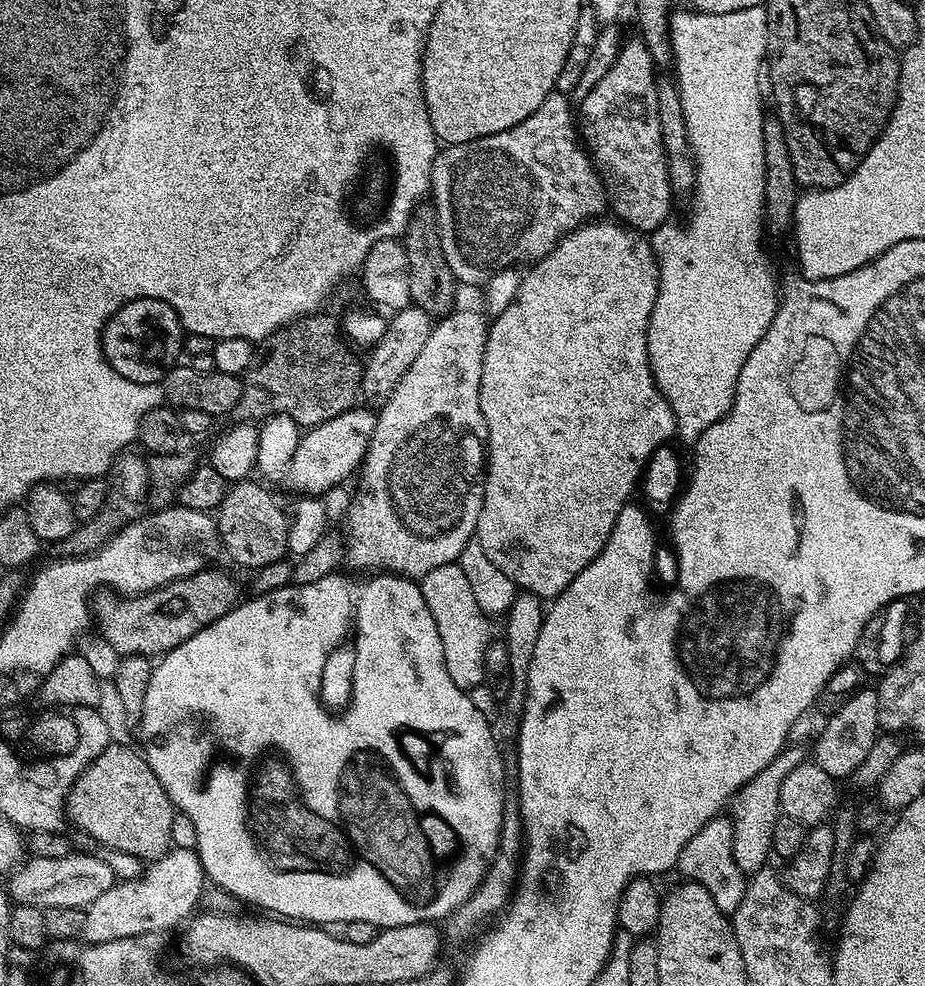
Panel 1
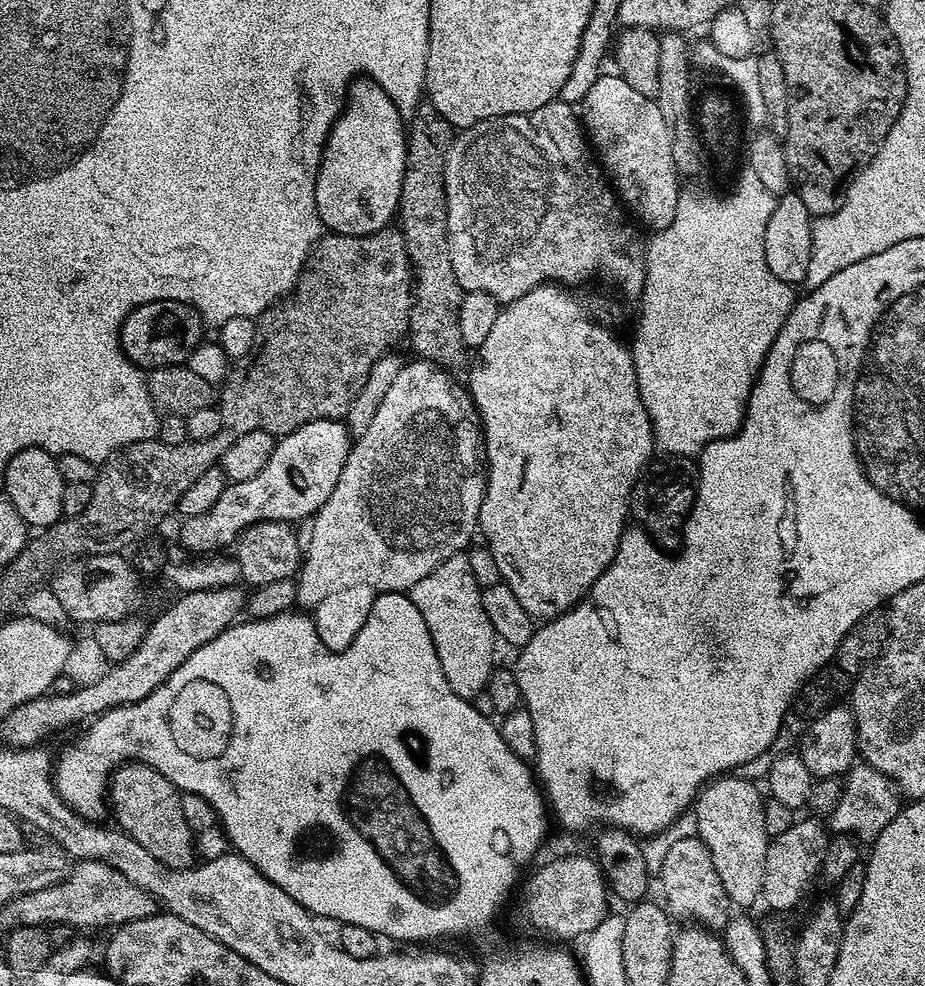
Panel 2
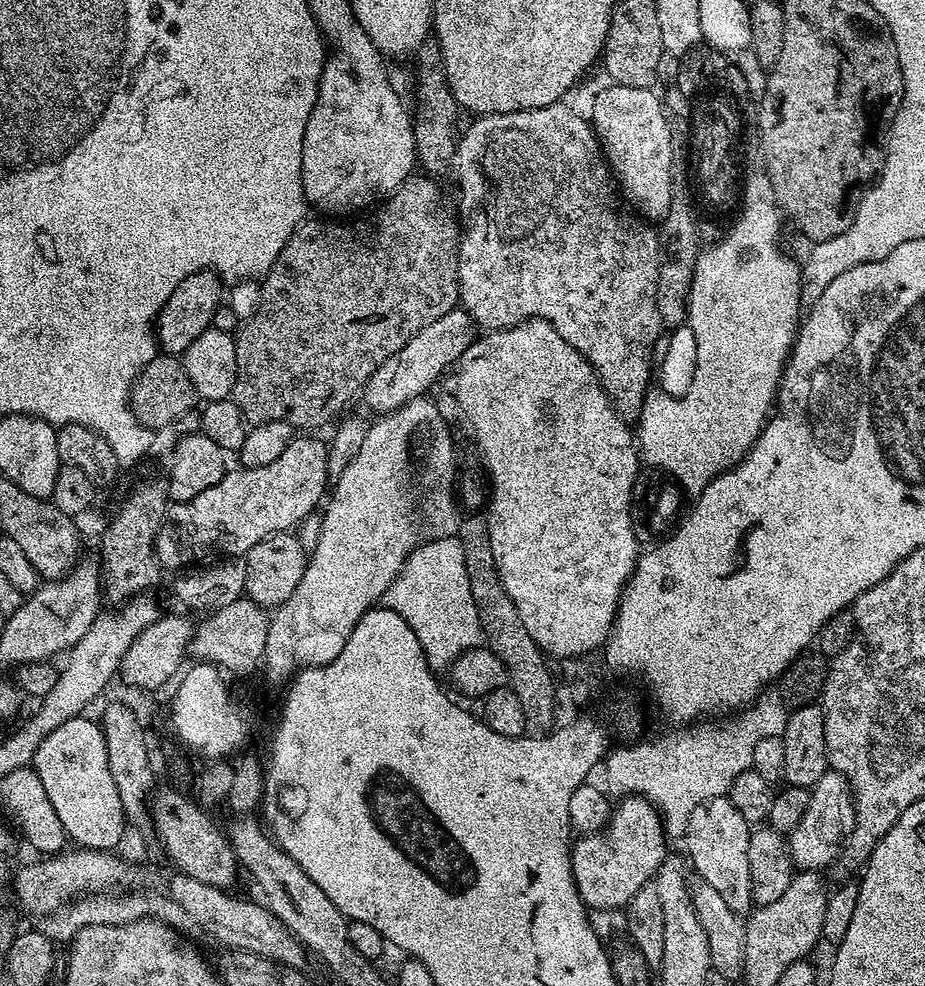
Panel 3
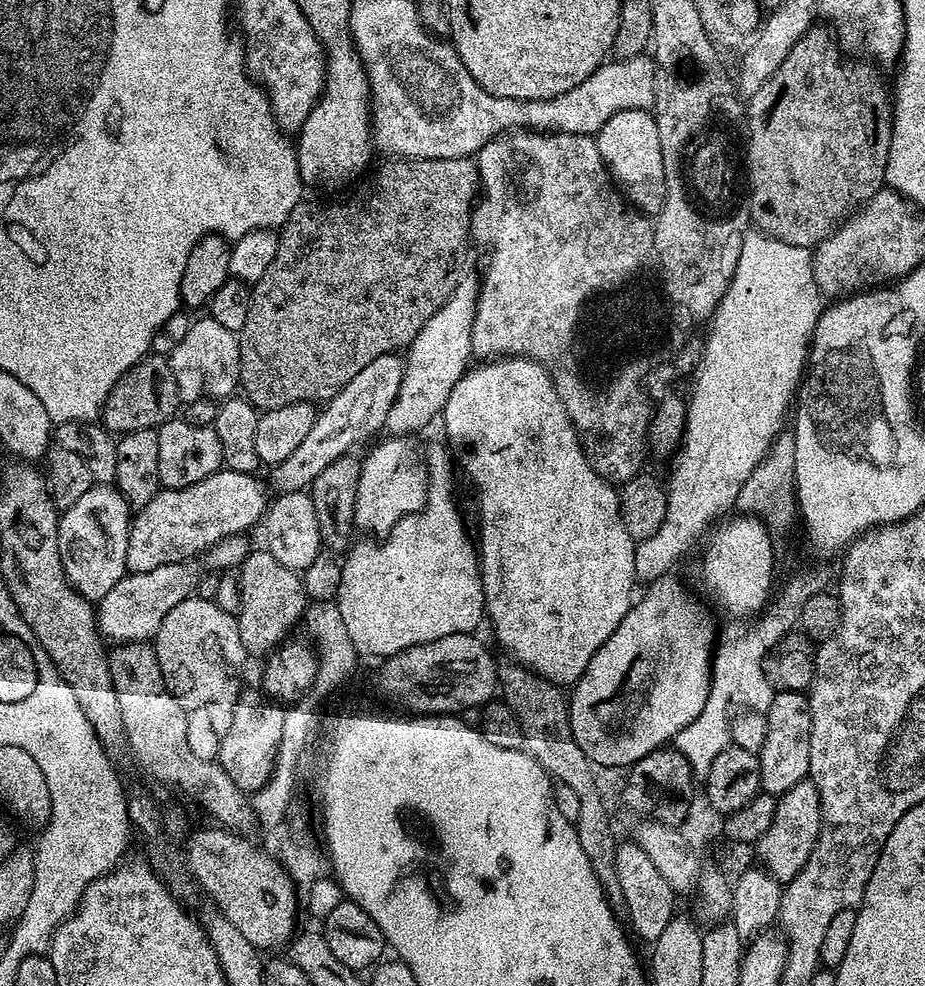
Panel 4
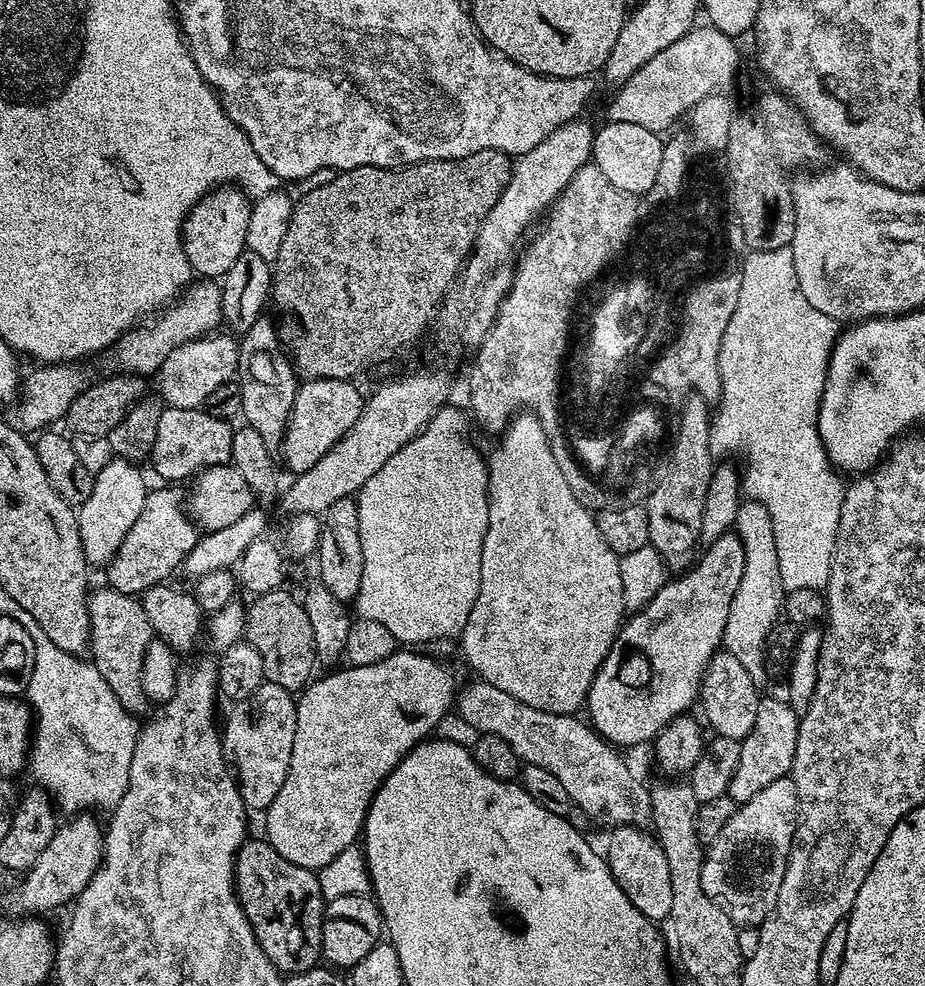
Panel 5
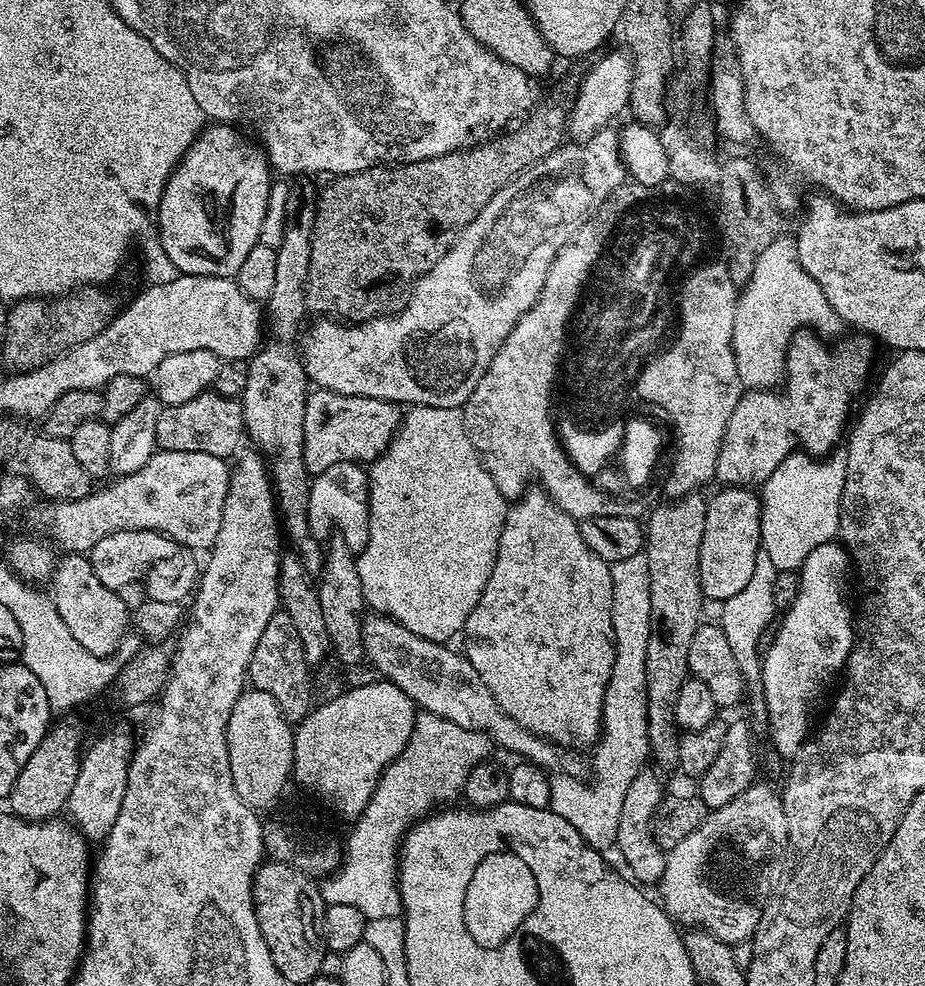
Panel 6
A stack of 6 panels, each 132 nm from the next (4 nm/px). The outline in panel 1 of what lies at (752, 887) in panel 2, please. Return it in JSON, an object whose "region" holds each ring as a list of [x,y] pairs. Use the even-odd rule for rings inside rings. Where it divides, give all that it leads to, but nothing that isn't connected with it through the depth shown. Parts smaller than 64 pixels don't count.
{"region":[[[788,749],[775,756],[773,762],[760,770],[749,782],[737,791],[730,802],[730,819],[734,828],[734,850],[735,861],[745,874],[751,874],[765,867],[769,861],[768,856],[772,854],[773,826],[780,811],[781,783],[785,781],[786,775],[794,770],[795,766],[802,766],[805,761],[788,762]]]}

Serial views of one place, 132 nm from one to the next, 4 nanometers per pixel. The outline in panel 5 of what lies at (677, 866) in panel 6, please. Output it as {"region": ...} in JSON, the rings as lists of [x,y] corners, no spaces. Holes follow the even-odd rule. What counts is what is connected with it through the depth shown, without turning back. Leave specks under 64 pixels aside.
{"region":[[[791,775],[778,778],[778,782],[770,782],[766,790],[754,794],[750,802],[739,805],[735,814],[718,830],[713,840],[707,841],[704,849],[705,861],[733,860],[736,863],[736,872],[728,868],[725,872],[709,867],[706,872],[706,887],[708,895],[716,901],[720,907],[726,910],[728,917],[738,926],[759,926],[776,906],[776,889],[780,887],[784,871],[788,865],[788,856],[792,852],[792,838],[796,835],[796,821],[800,818],[800,803],[796,787]]]}

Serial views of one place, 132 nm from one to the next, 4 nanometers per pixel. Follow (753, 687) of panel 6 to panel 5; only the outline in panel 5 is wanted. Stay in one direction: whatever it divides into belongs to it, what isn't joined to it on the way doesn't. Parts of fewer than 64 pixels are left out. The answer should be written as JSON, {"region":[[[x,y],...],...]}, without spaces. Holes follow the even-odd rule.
{"region":[[[745,499],[741,503],[734,531],[740,537],[744,549],[746,550],[746,571],[742,574],[742,583],[738,586],[738,591],[734,593],[734,602],[730,602],[730,615],[726,617],[726,630],[722,641],[723,651],[734,654],[742,666],[746,666],[746,674],[754,678],[757,686],[764,686],[770,680],[767,670],[764,668],[764,643],[766,634],[776,621],[782,616],[782,601],[786,595],[782,582],[780,581],[780,541],[774,538],[774,522],[770,518],[768,508],[764,504],[759,504],[757,500]]]}

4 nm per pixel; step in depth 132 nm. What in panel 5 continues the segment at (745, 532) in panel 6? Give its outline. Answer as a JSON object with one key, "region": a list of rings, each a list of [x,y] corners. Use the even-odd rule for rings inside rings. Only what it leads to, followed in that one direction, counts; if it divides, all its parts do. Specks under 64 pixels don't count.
{"region":[[[735,531],[722,533],[703,551],[691,570],[669,579],[662,590],[650,598],[647,606],[625,619],[590,686],[586,701],[587,719],[613,746],[655,741],[675,716],[685,715],[691,709],[688,707],[697,703],[708,659],[721,647],[726,617],[730,615],[730,602],[734,602],[734,593],[738,591],[742,574],[746,571],[746,550]]]}

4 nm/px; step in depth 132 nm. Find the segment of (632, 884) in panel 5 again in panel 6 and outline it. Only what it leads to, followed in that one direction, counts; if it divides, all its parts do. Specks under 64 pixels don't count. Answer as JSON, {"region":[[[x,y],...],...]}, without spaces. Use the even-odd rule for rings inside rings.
{"region":[[[641,770],[626,790],[626,798],[622,802],[622,814],[618,817],[618,838],[615,847],[620,848],[620,856],[624,859],[625,866],[629,868],[627,871],[633,881],[644,886],[649,886],[648,884],[656,886],[659,885],[662,878],[666,852],[653,835],[654,821],[658,806],[664,801],[666,789],[664,789],[663,782],[655,776],[657,773],[648,771]]]}

